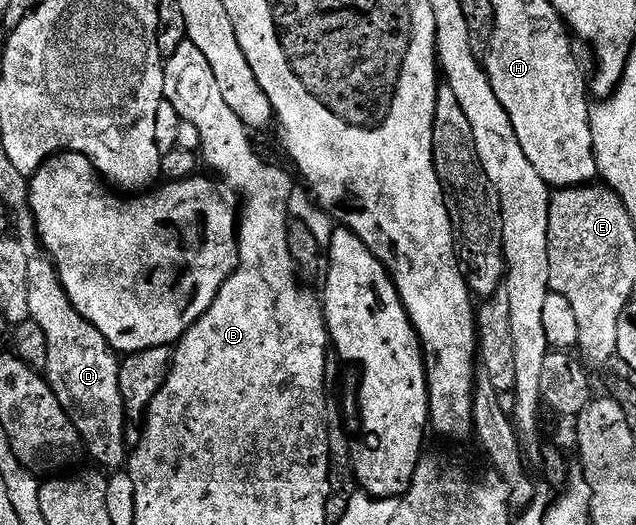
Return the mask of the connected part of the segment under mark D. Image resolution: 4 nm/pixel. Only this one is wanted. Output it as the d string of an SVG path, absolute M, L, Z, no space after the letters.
M36 255L29 262L29 310L31 311L31 319L37 322L37 326L41 326L41 330L45 330L45 338L49 342L49 362L45 369L45 375L47 377L47 384L53 390L53 394L57 394L57 402L61 402L61 406L67 411L67 416L73 422L73 426L79 431L81 437L82 447L85 452L88 452L93 459L96 460L99 465L104 469L111 468L110 470L119 470L126 465L129 459L129 449L125 438L123 437L123 426L125 423L125 417L123 415L123 399L121 398L121 386L119 385L119 361L120 357L117 355L115 349L109 346L109 342L101 334L101 330L97 330L97 326L93 326L89 323L84 316L71 305L70 298L67 297L67 292L63 288L62 282L59 280L59 272L55 269L55 265L51 263L50 259L46 255Z

